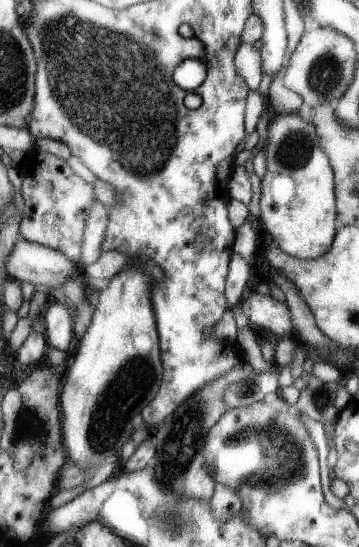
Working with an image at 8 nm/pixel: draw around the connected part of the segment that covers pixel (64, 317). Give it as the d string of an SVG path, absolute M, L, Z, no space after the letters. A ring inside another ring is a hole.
M50 299L41 319L48 346L67 350L73 340L73 314L61 301Z

